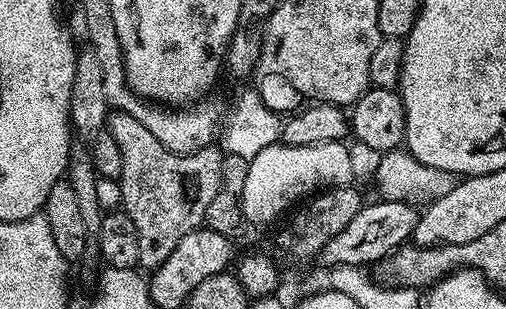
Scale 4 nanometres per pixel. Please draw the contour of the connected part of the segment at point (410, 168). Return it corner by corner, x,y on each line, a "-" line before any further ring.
358,141
349,146
349,161
356,180
371,179
375,175
375,183
379,186
379,195
389,201
401,201
412,205
426,205
437,201
459,184
460,176
445,169
433,169
433,165
425,165
411,156
410,151
378,151
370,145

